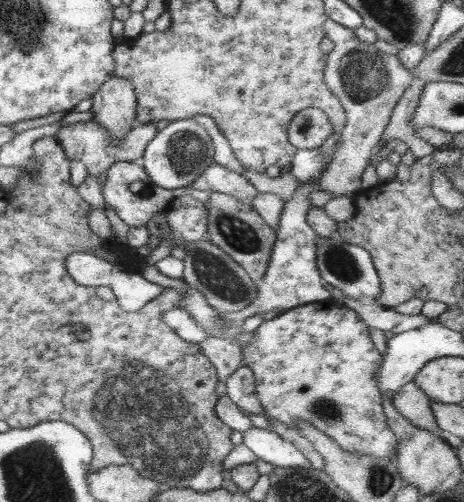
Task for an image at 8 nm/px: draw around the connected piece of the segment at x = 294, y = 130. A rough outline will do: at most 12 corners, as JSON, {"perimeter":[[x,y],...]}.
{"perimeter":[[300,111],[288,141],[296,149],[317,149],[333,134],[326,113]]}

